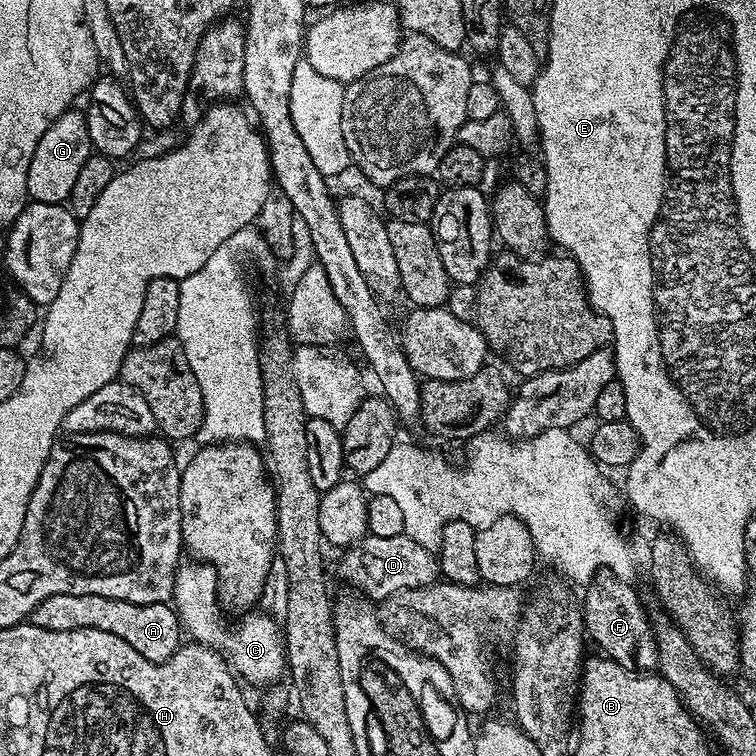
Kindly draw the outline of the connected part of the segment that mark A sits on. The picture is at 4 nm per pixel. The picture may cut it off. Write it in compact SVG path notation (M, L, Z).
M54 594L46 602L34 606L30 622L42 630L106 630L106 634L118 634L142 658L155 664L166 662L180 649L182 643L182 625L175 607L168 604L135 604L118 598L102 598L98 594Z

